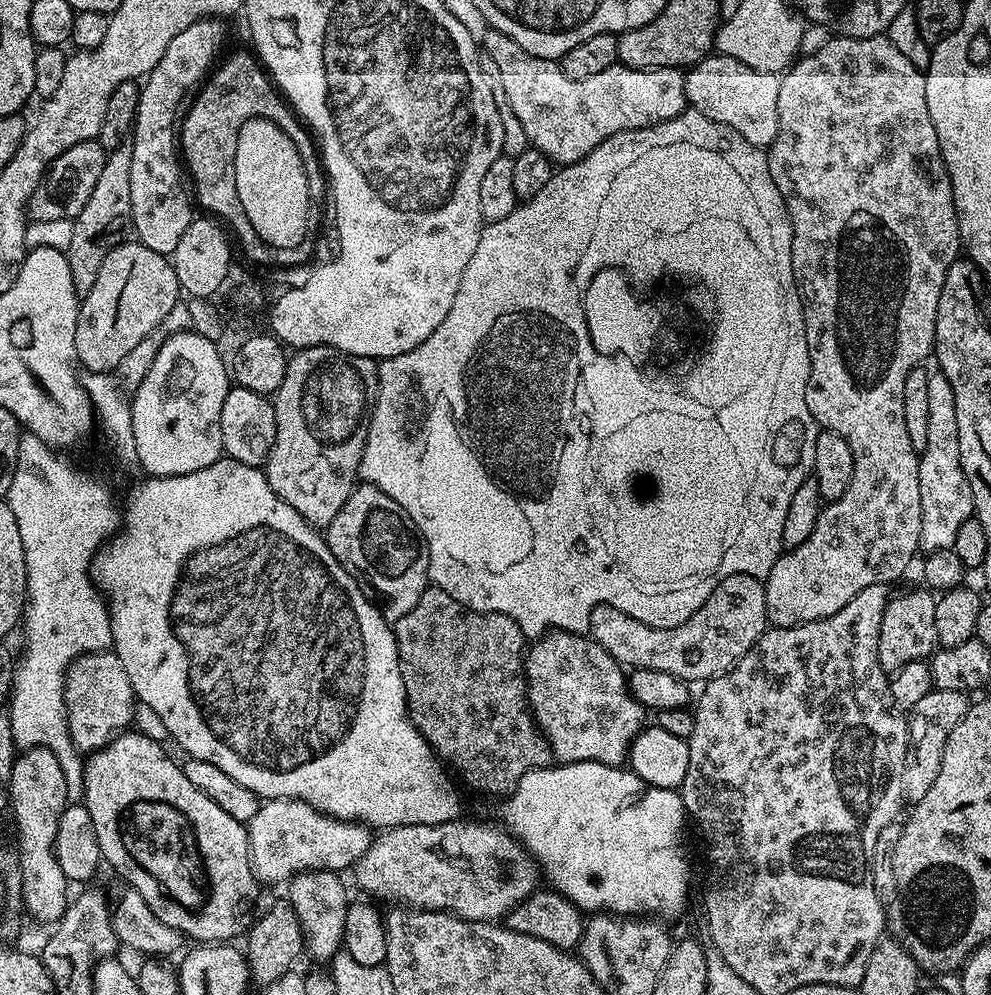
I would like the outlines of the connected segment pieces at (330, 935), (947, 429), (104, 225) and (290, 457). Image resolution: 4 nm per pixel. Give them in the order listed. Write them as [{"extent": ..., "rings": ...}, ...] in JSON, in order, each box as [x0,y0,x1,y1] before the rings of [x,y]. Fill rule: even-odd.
[{"extent":[286,872,350,961],"rings":[[[299,872],[287,885],[286,900],[298,914],[300,929],[304,931],[307,955],[312,955],[316,960],[331,961],[345,943],[344,927],[350,897],[340,879],[335,872]]]},{"extent":[918,370,974,554],"rings":[[[939,370],[929,371],[928,381],[930,419],[926,446],[918,454],[918,490],[922,498],[920,552],[924,554],[952,549],[962,522],[974,516],[970,482],[964,473],[958,450],[958,414],[954,406],[954,390],[950,390],[950,382]]]},{"extent":[66,142,132,294],"rings":[[[122,142],[105,155],[102,175],[90,193],[90,202],[82,206],[80,213],[72,220],[73,233],[70,246],[66,251],[70,262],[70,278],[74,280],[77,293],[83,294],[94,286],[98,279],[98,270],[102,270],[102,262],[106,262],[106,254],[117,243],[125,231],[129,231],[132,223],[132,207],[130,206],[130,162],[132,161],[131,143]]]},{"extent":[262,344,379,530],"rings":[[[318,344],[313,348],[293,351],[288,357],[286,378],[282,378],[282,386],[274,394],[274,446],[262,471],[274,494],[278,494],[282,502],[294,506],[304,521],[317,530],[327,529],[328,524],[334,522],[334,514],[342,510],[357,483],[360,459],[368,437],[368,423],[372,421],[379,385],[377,361],[369,356],[348,356],[327,344]]]}]

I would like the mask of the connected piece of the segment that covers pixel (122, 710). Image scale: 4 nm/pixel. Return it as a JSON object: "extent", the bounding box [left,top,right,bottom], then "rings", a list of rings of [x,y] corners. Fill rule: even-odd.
{"extent":[64,651,137,754],"rings":[[[115,651],[90,652],[76,657],[64,673],[64,703],[68,709],[68,733],[77,752],[91,754],[104,747],[113,736],[125,731],[133,723],[137,701],[130,686],[130,678]]]}

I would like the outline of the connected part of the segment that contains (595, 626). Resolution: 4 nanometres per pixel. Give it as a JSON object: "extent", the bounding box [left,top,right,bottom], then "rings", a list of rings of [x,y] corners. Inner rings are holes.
{"extent":[588,572,768,682],"rings":[[[743,572],[721,580],[700,609],[689,620],[673,628],[646,626],[646,622],[638,622],[638,618],[630,618],[630,614],[622,614],[622,610],[614,606],[599,604],[594,606],[590,614],[588,632],[591,639],[600,643],[602,650],[606,650],[622,666],[627,666],[629,669],[662,670],[662,674],[674,674],[685,682],[693,682],[692,680],[707,682],[712,677],[727,672],[739,662],[756,645],[758,638],[768,627],[768,607],[763,583],[757,577],[748,576]]]}

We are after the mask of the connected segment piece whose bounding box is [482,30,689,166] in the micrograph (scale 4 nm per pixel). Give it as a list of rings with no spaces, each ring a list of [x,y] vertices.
[[[485,31],[482,48],[487,59],[498,66],[506,102],[514,110],[514,118],[522,122],[529,145],[546,154],[556,166],[586,158],[614,134],[661,124],[689,107],[684,72],[678,68],[626,68],[617,62],[602,74],[575,80],[562,74],[557,61],[543,60],[522,50],[518,42],[501,32]]]

